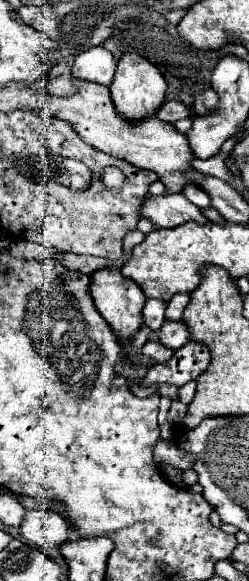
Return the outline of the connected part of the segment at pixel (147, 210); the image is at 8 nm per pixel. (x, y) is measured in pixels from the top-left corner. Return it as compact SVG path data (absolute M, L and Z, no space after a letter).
M183 194L147 196L141 204L139 214L151 220L155 228L175 228L189 220L207 222L201 210L195 204L191 204Z

